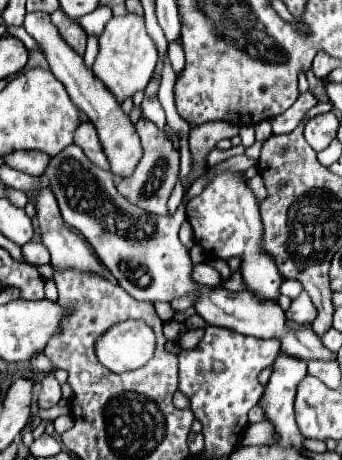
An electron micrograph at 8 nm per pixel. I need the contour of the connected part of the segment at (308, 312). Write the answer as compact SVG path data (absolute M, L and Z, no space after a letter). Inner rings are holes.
M305 291L301 293L299 299L295 299L295 301L291 303L291 309L287 311L287 317L289 317L291 321L295 321L295 323L303 323L303 325L315 321L315 317L317 317L317 309L313 307L313 303L311 303L309 295L305 295Z

